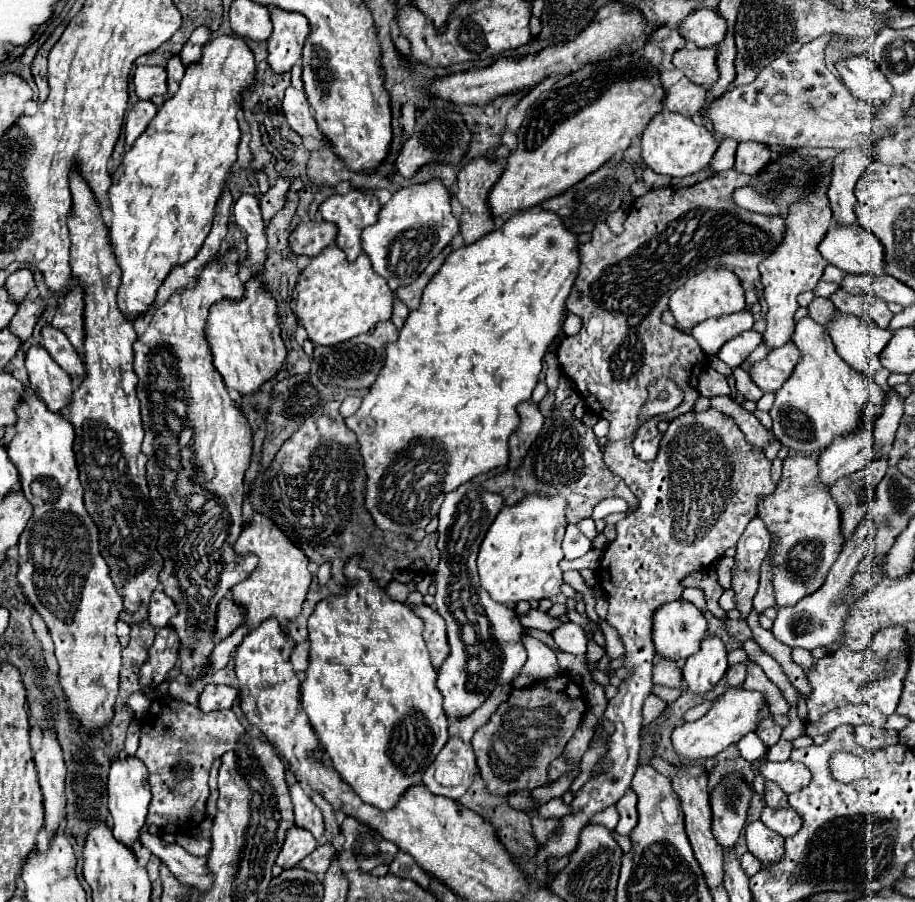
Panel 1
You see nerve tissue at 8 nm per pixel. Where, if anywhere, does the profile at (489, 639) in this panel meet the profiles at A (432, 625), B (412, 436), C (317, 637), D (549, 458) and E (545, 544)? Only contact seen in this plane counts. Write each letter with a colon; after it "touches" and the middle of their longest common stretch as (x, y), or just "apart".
A: touches (446, 634)
B: touches (449, 492)
C: touches (442, 695)
D: touches (493, 492)
E: touches (477, 568)

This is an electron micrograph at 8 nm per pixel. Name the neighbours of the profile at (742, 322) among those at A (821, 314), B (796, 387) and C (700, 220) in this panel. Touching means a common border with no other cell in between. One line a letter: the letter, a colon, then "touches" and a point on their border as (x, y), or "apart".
A: apart
B: apart
C: touches (698, 344)

